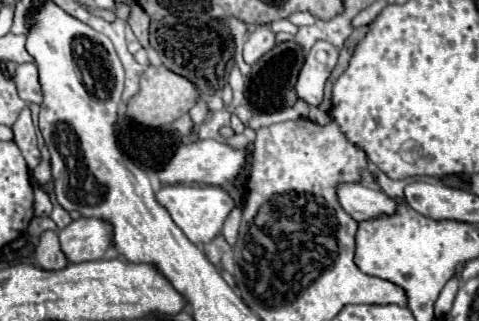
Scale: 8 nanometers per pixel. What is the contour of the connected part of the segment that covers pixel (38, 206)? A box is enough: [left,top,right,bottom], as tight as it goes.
[29,171,51,217]

